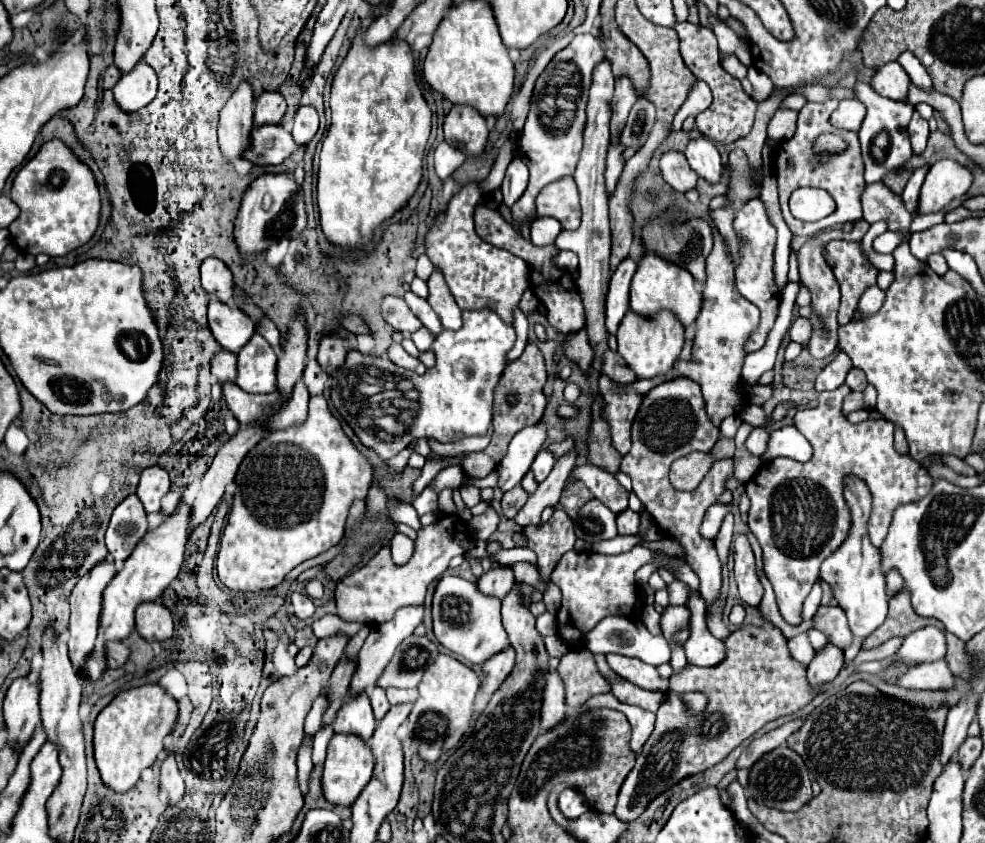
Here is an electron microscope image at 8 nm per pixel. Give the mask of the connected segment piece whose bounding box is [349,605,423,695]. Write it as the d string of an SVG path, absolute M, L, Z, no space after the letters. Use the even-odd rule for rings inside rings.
M417 605L417 607L401 607L401 609L393 615L393 619L389 619L389 621L385 621L385 623L381 623L381 625L375 625L375 627L371 629L365 645L363 645L361 651L359 651L359 667L357 667L355 675L353 675L351 689L349 689L351 695L357 695L359 691L371 689L371 687L375 685L375 679L383 673L383 669L385 669L385 665L389 663L391 655L395 653L397 645L399 645L407 635L411 635L421 621L423 621L423 605Z

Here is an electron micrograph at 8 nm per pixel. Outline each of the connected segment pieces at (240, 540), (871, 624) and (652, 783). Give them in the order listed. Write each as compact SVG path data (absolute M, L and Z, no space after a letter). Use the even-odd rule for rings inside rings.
M323 395L309 399L309 413L305 423L289 427L287 431L271 431L261 439L239 465L235 483L239 491L233 497L233 507L217 555L217 575L231 591L251 591L277 587L285 575L299 563L313 559L343 537L345 521L353 499L365 499L373 469L369 461L357 451L357 447L343 433L339 421L329 413L329 405Z
M847 477L845 481L845 499L851 507L853 515L853 525L851 533L833 555L829 555L823 565L821 565L821 579L829 583L833 597L837 605L845 611L849 629L853 633L853 643L849 649L845 649L847 659L855 659L857 653L861 651L863 641L867 635L871 635L887 617L887 591L885 591L885 579L881 575L881 559L879 559L879 549L871 545L869 535L867 535L867 519L871 513L871 493L867 485L857 479L857 477Z
M773 623L761 627L743 625L731 633L725 645L727 657L717 667L687 665L679 675L671 675L673 693L667 695L669 701L657 711L655 729L619 791L615 815L621 821L635 821L657 795L721 763L769 721L791 715L813 699L805 667L789 655L787 639ZM689 691L703 691L709 697L709 705L701 715L685 713L679 695Z

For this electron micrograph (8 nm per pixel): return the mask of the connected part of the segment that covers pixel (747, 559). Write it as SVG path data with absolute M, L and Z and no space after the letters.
M737 535L733 541L733 559L735 559L735 581L739 587L739 597L749 607L759 607L763 597L763 587L755 571L755 557L745 535Z

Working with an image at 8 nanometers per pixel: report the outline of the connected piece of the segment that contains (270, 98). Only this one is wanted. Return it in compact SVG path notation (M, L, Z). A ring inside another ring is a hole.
M265 91L255 103L255 125L279 123L287 103L279 91Z

